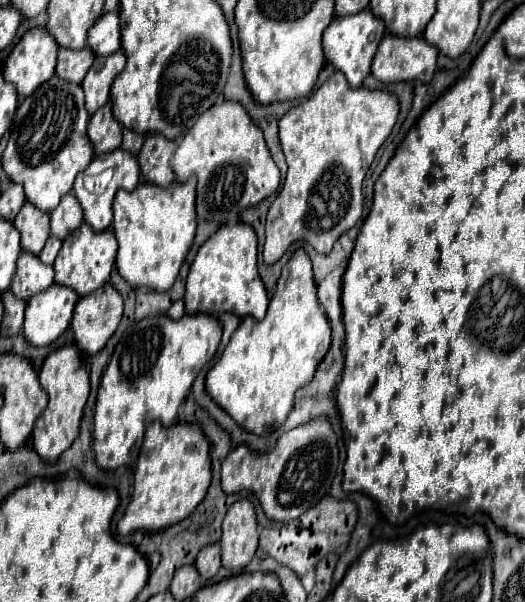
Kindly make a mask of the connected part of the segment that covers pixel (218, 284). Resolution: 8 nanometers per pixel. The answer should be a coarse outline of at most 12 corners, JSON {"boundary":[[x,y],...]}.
{"boundary":[[225,225],[197,251],[185,313],[261,321],[269,297],[251,225]]}

